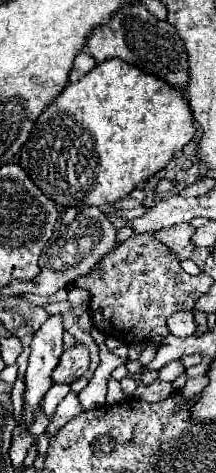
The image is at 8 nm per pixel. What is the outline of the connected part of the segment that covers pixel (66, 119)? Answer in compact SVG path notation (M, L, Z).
M111 58L99 62L87 76L69 84L57 96L57 100L41 112L19 156L21 166L31 174L41 190L57 202L59 210L65 210L67 206L103 208L125 198L141 182L149 180L193 136L193 114L183 92L171 88L165 80L159 80L153 74L141 72L137 66L127 64L125 60Z

